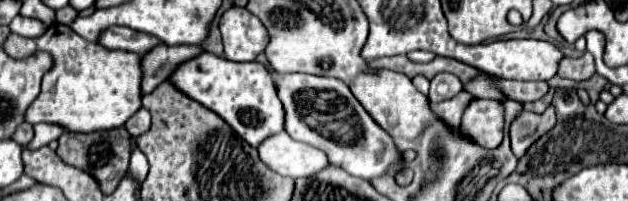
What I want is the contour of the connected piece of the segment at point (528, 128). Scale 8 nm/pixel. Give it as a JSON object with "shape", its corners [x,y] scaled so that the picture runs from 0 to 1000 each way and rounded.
{"shape":[[[873,527],[866,567],[850,567],[831,547],[831,567],[815,607],[812,627],[812,697],[815,697],[815,756],[828,796],[834,776],[834,746],[854,706],[854,687],[873,667],[885,627],[885,557],[882,527]]]}

